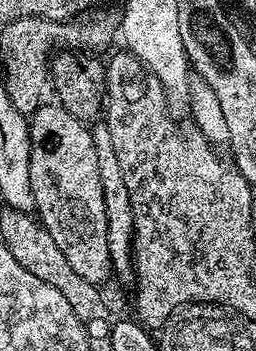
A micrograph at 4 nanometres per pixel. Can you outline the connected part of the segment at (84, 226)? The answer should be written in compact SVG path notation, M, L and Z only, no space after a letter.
M45 103L33 114L28 123L30 135L30 191L34 191L35 212L41 225L50 231L50 239L58 243L62 255L82 275L86 283L103 286L113 272L110 248L107 247L106 203L103 202L102 181L99 179L98 160L92 132L85 122L79 121L59 103Z

